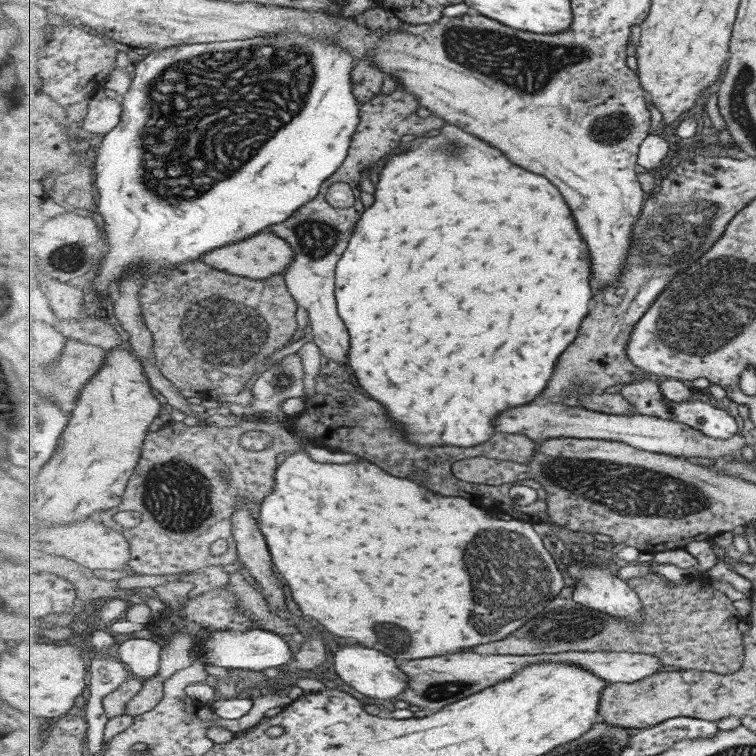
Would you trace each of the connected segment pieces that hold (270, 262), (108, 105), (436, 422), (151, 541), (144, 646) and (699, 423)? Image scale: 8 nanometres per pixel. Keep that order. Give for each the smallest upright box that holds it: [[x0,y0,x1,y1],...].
[[200,231,294,280],[82,90,122,137],[336,124,593,448],[98,417,305,577],[117,638,161,679],[669,400,739,439]]

